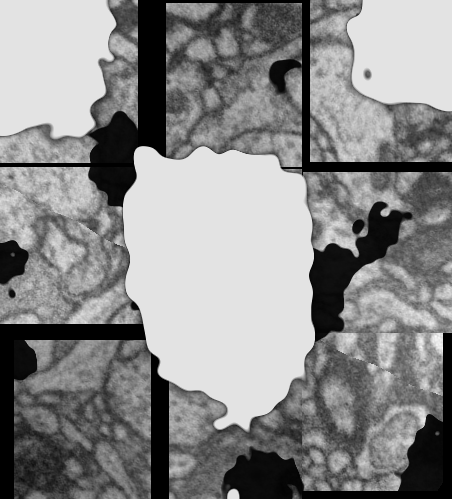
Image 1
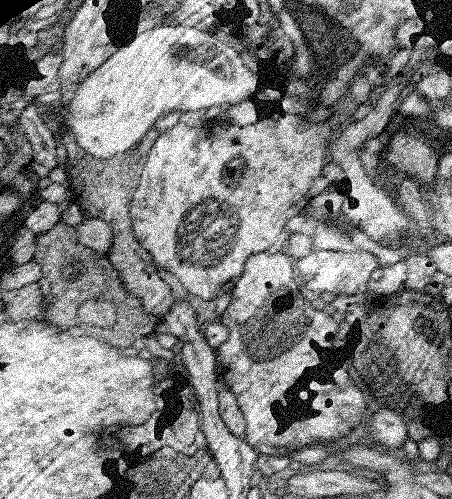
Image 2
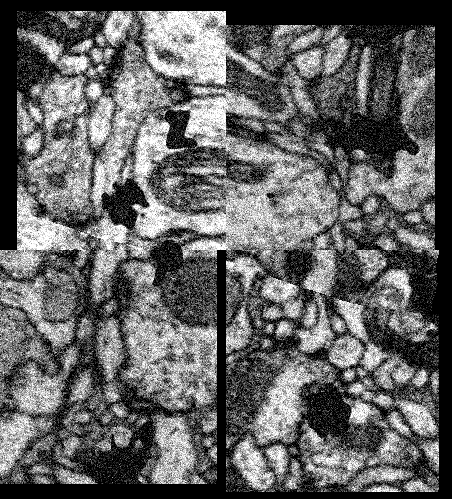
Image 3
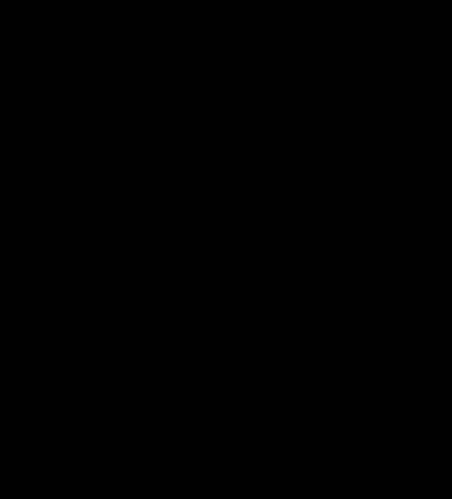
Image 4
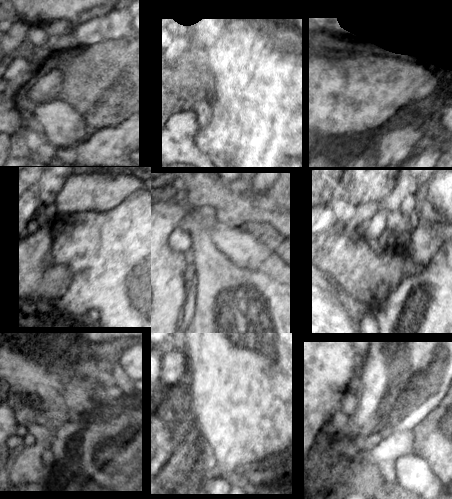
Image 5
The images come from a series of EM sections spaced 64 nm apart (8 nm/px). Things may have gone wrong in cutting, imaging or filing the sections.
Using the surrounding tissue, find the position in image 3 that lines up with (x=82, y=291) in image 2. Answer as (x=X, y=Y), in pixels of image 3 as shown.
(x=63, y=153)

